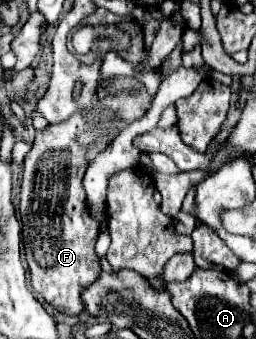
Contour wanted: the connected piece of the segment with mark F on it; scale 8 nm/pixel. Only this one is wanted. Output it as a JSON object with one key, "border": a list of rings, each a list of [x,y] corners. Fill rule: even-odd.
{"border":[[[142,89],[138,95],[132,91],[108,95],[102,105],[106,107],[106,111],[100,109],[100,105],[96,103],[94,121],[90,127],[80,115],[72,115],[64,123],[50,125],[44,131],[36,131],[34,145],[24,159],[20,217],[26,261],[30,267],[30,283],[36,293],[46,295],[46,303],[70,317],[76,317],[84,311],[80,293],[102,273],[100,257],[94,253],[98,223],[90,217],[86,209],[86,191],[82,187],[82,179],[88,167],[88,143],[92,143],[110,127],[122,131],[122,127],[146,115],[152,105],[152,99],[148,91]],[[112,111],[120,113],[120,121],[116,125],[110,121]]]}

